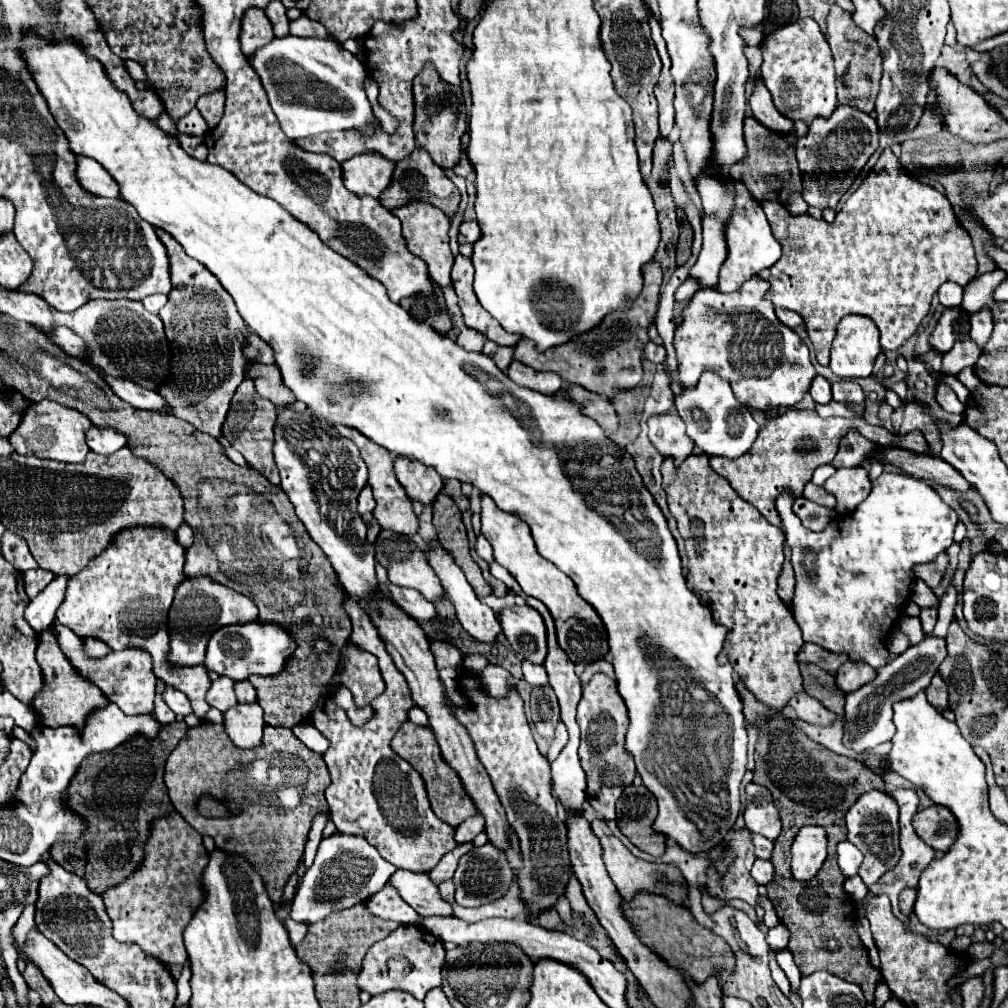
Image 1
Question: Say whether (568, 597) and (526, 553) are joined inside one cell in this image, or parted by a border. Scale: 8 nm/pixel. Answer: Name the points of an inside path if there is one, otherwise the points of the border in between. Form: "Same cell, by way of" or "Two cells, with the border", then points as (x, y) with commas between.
Same cell, by way of (544, 581)

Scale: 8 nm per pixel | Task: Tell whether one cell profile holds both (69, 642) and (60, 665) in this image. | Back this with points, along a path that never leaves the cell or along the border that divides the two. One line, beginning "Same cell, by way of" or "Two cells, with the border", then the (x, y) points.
Two cells, with the border (51, 628), (56, 633), (60, 648), (70, 659), (74, 668), (79, 670), (83, 677), (91, 680), (91, 683), (96, 684), (109, 701)

